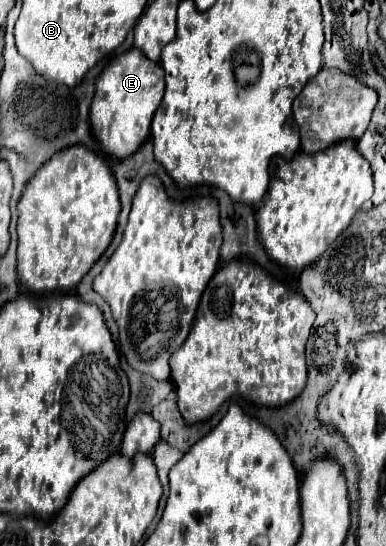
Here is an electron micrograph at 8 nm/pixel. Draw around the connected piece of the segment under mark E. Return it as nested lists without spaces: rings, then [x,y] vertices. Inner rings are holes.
[[[132,48],[110,62],[98,76],[94,100],[90,104],[90,124],[94,138],[106,154],[124,160],[132,156],[148,138],[152,116],[164,96],[164,70],[158,62],[148,60],[138,48]]]

